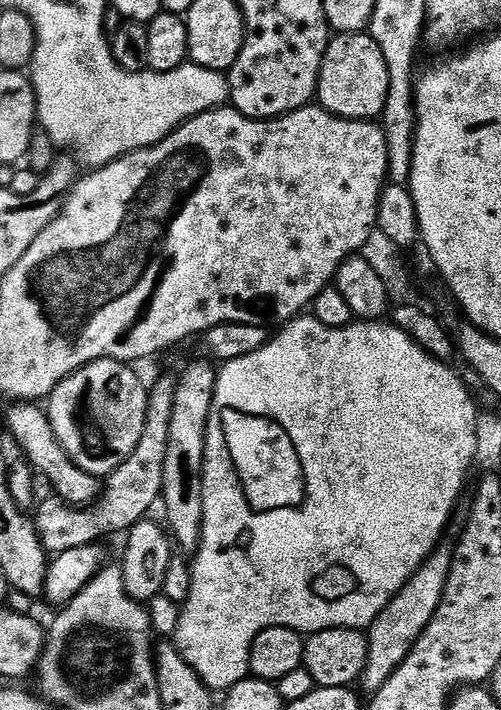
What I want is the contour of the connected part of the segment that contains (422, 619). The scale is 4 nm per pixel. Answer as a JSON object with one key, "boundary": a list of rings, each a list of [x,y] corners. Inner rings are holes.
{"boundary":[[[437,547],[436,551],[425,560],[422,567],[409,578],[403,590],[390,604],[385,606],[382,614],[378,614],[371,628],[367,629],[368,661],[364,667],[362,685],[364,684],[368,694],[375,694],[379,691],[382,685],[402,666],[402,662],[412,653],[413,646],[426,630],[430,618],[434,618],[442,602],[442,594],[446,590],[454,555],[451,547],[444,547]]]}

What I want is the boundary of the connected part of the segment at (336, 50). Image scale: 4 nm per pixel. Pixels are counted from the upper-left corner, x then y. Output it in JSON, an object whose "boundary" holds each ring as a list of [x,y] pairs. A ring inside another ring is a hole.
{"boundary":[[[354,32],[329,39],[320,67],[320,81],[316,83],[316,96],[323,111],[344,120],[375,121],[383,114],[389,86],[386,61],[372,36]]]}

